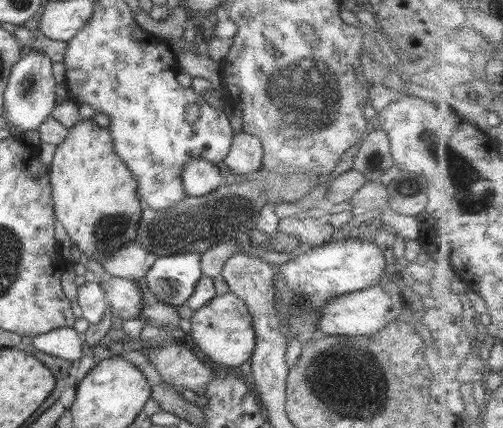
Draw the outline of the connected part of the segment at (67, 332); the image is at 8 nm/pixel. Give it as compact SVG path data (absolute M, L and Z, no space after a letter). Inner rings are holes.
M73 328L54 329L27 340L36 350L52 357L66 359L66 361L78 361L82 355L81 341Z

